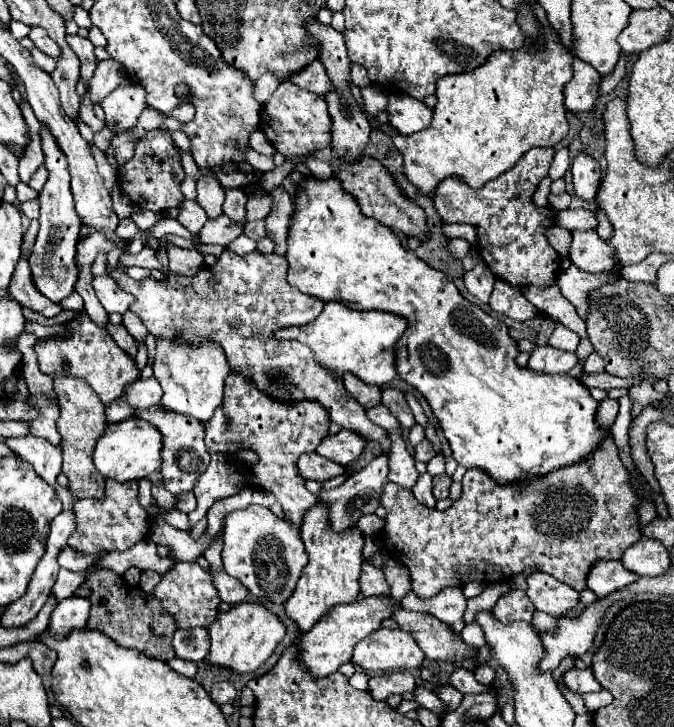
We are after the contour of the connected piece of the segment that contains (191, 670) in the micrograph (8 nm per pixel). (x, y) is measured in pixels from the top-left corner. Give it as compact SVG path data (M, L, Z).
M174 658L172 662L168 662L172 670L176 670L178 674L182 676L188 676L188 678L194 678L196 676L196 662L192 660L180 660L180 658Z

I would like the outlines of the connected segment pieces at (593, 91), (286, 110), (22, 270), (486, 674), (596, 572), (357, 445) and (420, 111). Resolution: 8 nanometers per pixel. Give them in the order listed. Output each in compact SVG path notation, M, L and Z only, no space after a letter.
M576 58L574 76L564 86L564 106L572 114L590 112L598 98L600 80L602 80L600 74L588 62L582 62L580 58Z
M284 82L276 88L268 104L262 106L260 118L266 138L286 158L294 154L314 154L332 142L332 118L328 114L328 104L324 102L324 96L298 88L292 82Z
M20 258L14 274L12 274L12 282L8 286L8 292L12 298L16 298L20 304L32 308L34 312L40 312L42 316L56 316L62 312L62 306L56 302L50 302L44 294L40 294L40 290L36 288L34 280L32 280L32 270L28 266L28 258Z
M480 664L476 670L474 670L474 676L476 676L476 680L480 682L480 684L492 684L494 682L494 678L496 678L496 672L494 672L494 668L490 668L488 664Z
M600 560L592 570L588 572L586 586L598 596L604 598L616 590L622 590L636 582L636 574L620 566L620 560Z
M340 430L334 436L326 436L316 448L316 452L322 454L324 458L330 458L332 462L346 466L362 454L364 446L366 446L366 440L360 438L360 434L350 430Z
M404 92L390 94L386 110L390 112L390 126L400 134L414 134L424 130L434 116L432 108L428 108L418 98L410 98L410 94Z

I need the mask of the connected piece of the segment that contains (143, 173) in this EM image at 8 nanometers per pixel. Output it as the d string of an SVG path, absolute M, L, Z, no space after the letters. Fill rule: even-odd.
M160 128L136 140L134 156L118 168L118 184L128 194L130 202L142 210L152 210L152 212L164 212L184 202L184 194L180 190L180 184L184 178L186 178L186 172L180 162L180 150L174 144L172 134Z

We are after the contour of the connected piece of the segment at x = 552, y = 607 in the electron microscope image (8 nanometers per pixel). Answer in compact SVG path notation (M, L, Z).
M536 572L526 580L528 580L526 592L536 610L544 610L560 618L578 604L578 592L546 572Z

